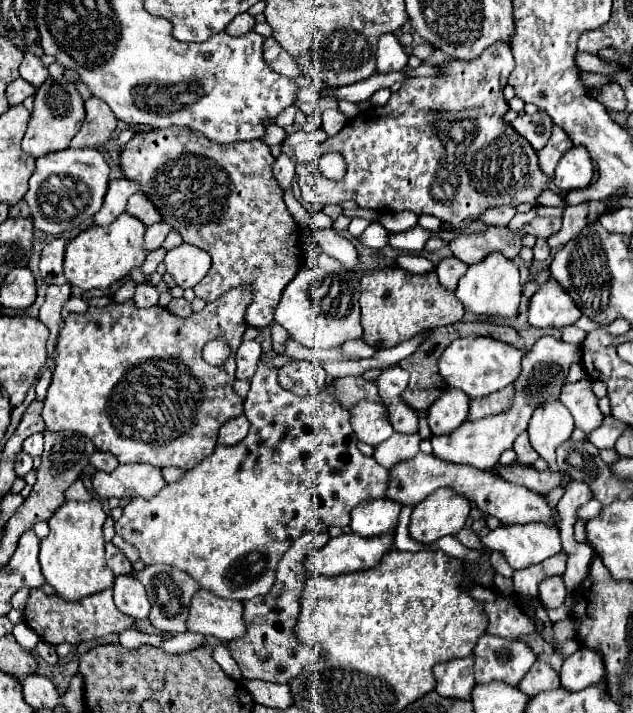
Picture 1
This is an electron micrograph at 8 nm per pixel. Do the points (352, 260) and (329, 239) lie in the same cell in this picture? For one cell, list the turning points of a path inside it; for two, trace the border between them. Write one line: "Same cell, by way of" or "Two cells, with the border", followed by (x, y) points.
Same cell, by way of (340, 249)

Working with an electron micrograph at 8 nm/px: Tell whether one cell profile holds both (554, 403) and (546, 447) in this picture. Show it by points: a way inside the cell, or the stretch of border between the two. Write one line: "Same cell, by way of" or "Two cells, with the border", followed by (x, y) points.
Same cell, by way of (556, 425)

